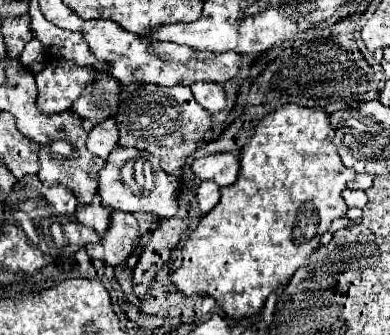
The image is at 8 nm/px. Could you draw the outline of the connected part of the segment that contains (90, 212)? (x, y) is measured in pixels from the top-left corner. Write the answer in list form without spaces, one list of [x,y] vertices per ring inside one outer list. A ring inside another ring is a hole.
[[[99,194],[93,196],[91,204],[77,204],[77,220],[81,220],[83,226],[93,228],[99,236],[103,236],[105,228],[109,226],[109,212],[111,208],[103,208]]]

